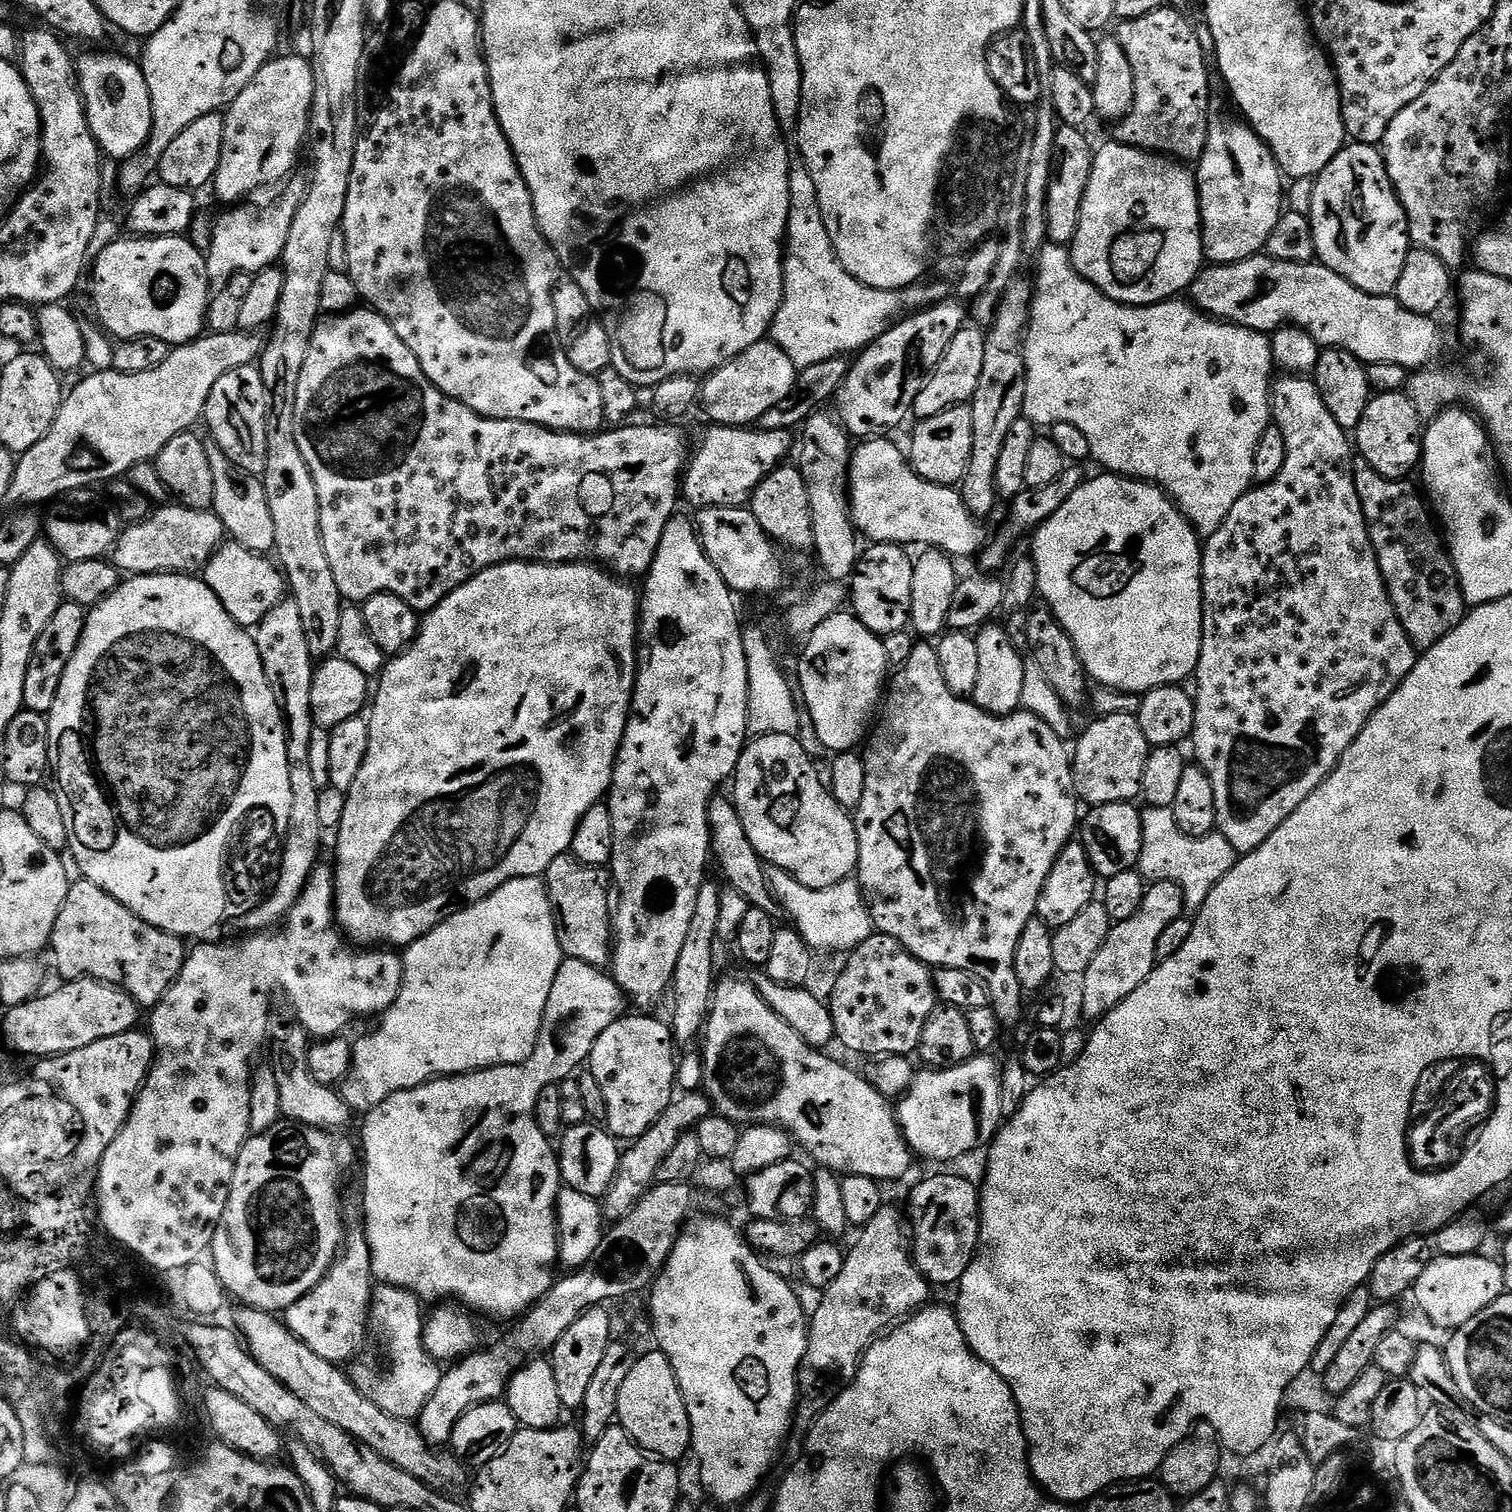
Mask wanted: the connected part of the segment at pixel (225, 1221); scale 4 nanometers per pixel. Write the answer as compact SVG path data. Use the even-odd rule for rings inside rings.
M277 1126L260 1136L249 1135L248 1141L242 1146L242 1150L238 1154L238 1162L234 1166L234 1178L230 1186L230 1198L226 1202L226 1214L222 1214L222 1222L214 1234L214 1242L210 1249L210 1263L216 1269L218 1278L222 1278L222 1286L233 1301L241 1300L239 1302L241 1305L261 1308L262 1311L273 1314L287 1310L294 1302L298 1302L298 1298L302 1298L307 1292L314 1290L314 1286L318 1286L322 1282L322 1278L328 1273L330 1266L336 1261L336 1257L340 1255L346 1235L346 1223L344 1224L342 1220L340 1210L340 1187L343 1186L344 1175L347 1174L350 1164L354 1160L354 1150L338 1136L341 1135L323 1128Z

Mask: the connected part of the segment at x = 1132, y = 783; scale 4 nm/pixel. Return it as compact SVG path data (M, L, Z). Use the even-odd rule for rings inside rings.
M1112 712L1101 720L1096 720L1080 736L1076 748L1071 753L1072 777L1077 797L1088 806L1097 804L1127 804L1135 801L1142 790L1142 773L1146 771L1146 758L1150 746L1146 742L1146 734L1142 734L1142 726L1136 721L1135 715L1129 712Z

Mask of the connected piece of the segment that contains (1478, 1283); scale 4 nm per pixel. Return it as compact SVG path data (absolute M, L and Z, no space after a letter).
M1435 1255L1425 1273L1418 1278L1412 1291L1419 1308L1438 1328L1452 1332L1465 1325L1470 1319L1505 1295L1505 1272L1503 1265L1477 1255Z

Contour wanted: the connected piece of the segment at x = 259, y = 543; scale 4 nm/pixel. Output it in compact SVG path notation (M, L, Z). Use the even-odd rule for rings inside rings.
M214 442L205 443L206 458L210 462L210 471L214 474L214 502L211 511L216 513L216 517L222 522L225 533L235 543L246 546L246 550L259 552L261 554L271 553L274 549L274 517L270 515L270 502L266 502L266 490L261 477L251 476L249 472L243 472L226 454L222 454L220 447Z

